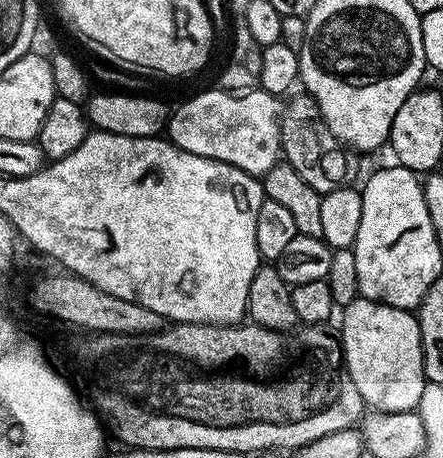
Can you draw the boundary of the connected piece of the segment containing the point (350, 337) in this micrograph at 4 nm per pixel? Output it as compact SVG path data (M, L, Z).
M358 298L342 314L342 358L363 404L376 411L413 411L427 385L417 318L405 307Z

